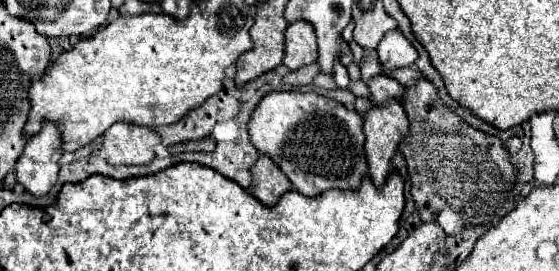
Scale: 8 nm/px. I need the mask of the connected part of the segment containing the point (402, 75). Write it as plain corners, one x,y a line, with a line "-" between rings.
403,68
403,70
391,70
391,74
389,74
391,78
395,78
397,82
401,82
401,84
411,84
415,78
419,80
421,78
421,74
419,72
415,72
415,70
411,70
411,68

